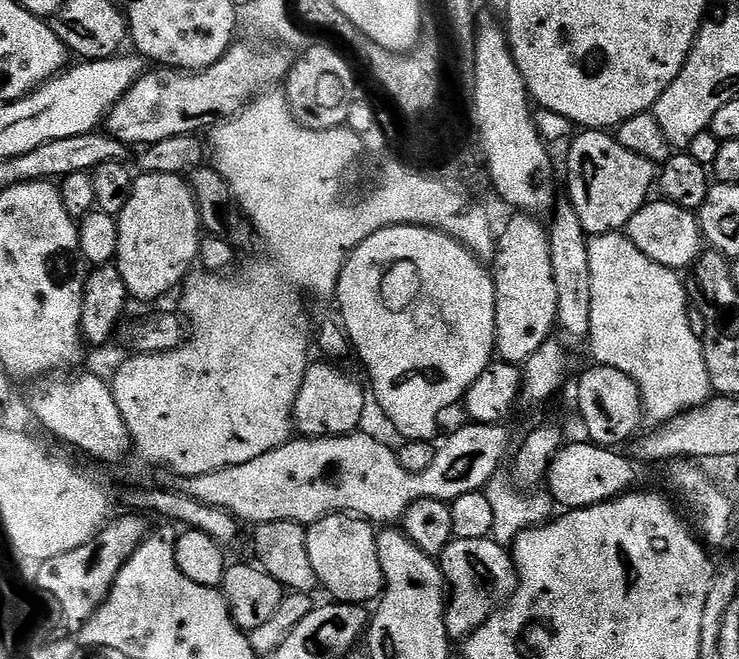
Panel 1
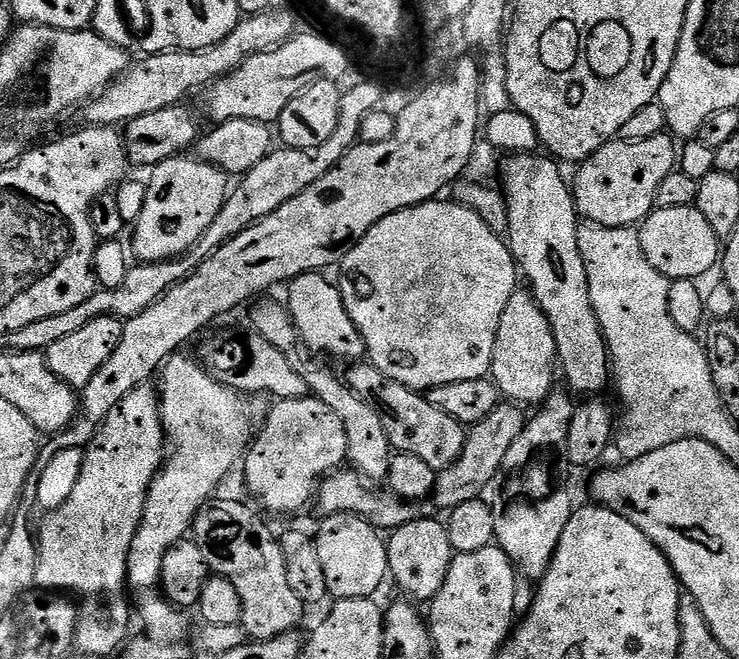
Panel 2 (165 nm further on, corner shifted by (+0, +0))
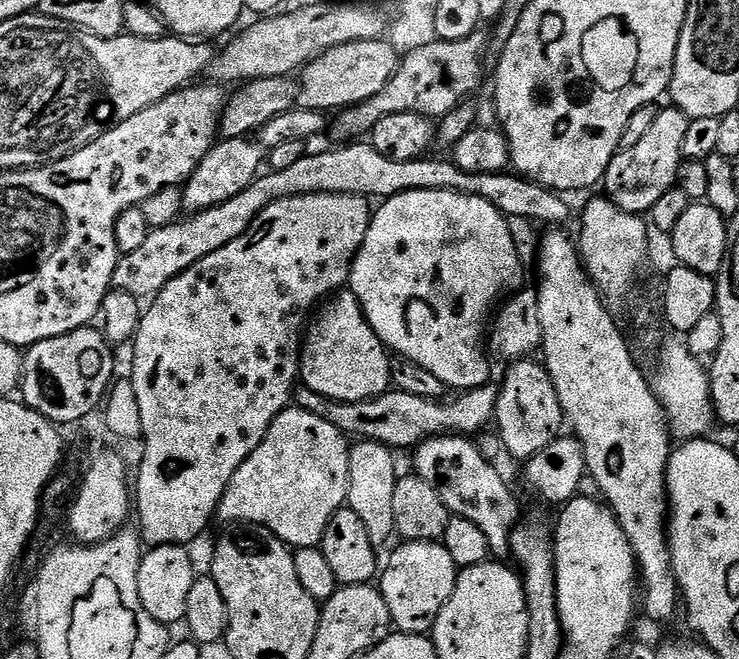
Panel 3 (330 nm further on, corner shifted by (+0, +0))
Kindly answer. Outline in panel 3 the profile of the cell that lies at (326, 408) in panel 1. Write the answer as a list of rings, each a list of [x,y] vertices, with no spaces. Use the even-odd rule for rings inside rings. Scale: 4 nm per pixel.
[[[289,406],[280,412],[270,426],[270,430],[266,430],[266,438],[262,438],[262,442],[250,454],[250,458],[246,458],[246,462],[242,462],[242,466],[238,466],[238,470],[234,474],[234,478],[230,478],[230,486],[226,486],[226,494],[220,500],[218,509],[219,519],[232,520],[228,522],[239,522],[244,526],[259,526],[273,532],[282,543],[291,546],[293,549],[312,550],[319,545],[324,539],[324,531],[330,522],[330,518],[334,518],[334,514],[339,508],[345,507],[348,498],[348,450],[350,447],[349,437],[339,432],[334,426],[330,426],[330,422],[326,422],[322,418],[318,418],[318,414],[310,414],[305,408]]]

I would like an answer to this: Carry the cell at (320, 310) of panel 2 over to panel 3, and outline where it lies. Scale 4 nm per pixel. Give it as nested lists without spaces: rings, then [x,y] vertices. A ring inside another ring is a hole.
[[[350,290],[338,292],[317,309],[302,340],[299,377],[306,388],[328,400],[366,401],[389,391],[389,353],[369,326]]]

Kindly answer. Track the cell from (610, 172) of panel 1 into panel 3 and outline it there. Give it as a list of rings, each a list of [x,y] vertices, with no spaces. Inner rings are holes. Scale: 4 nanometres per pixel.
[[[675,106],[667,107],[660,108],[658,118],[654,118],[654,126],[650,126],[649,132],[640,141],[617,152],[606,170],[602,181],[603,195],[622,210],[637,214],[651,213],[654,202],[658,202],[658,198],[662,198],[662,194],[675,185],[689,118]]]

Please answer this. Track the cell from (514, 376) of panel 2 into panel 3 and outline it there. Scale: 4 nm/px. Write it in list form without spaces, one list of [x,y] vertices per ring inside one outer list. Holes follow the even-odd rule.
[[[525,358],[507,365],[504,381],[499,381],[494,428],[497,428],[503,451],[519,462],[527,462],[534,454],[546,450],[565,427],[564,411],[548,369],[536,358]]]

